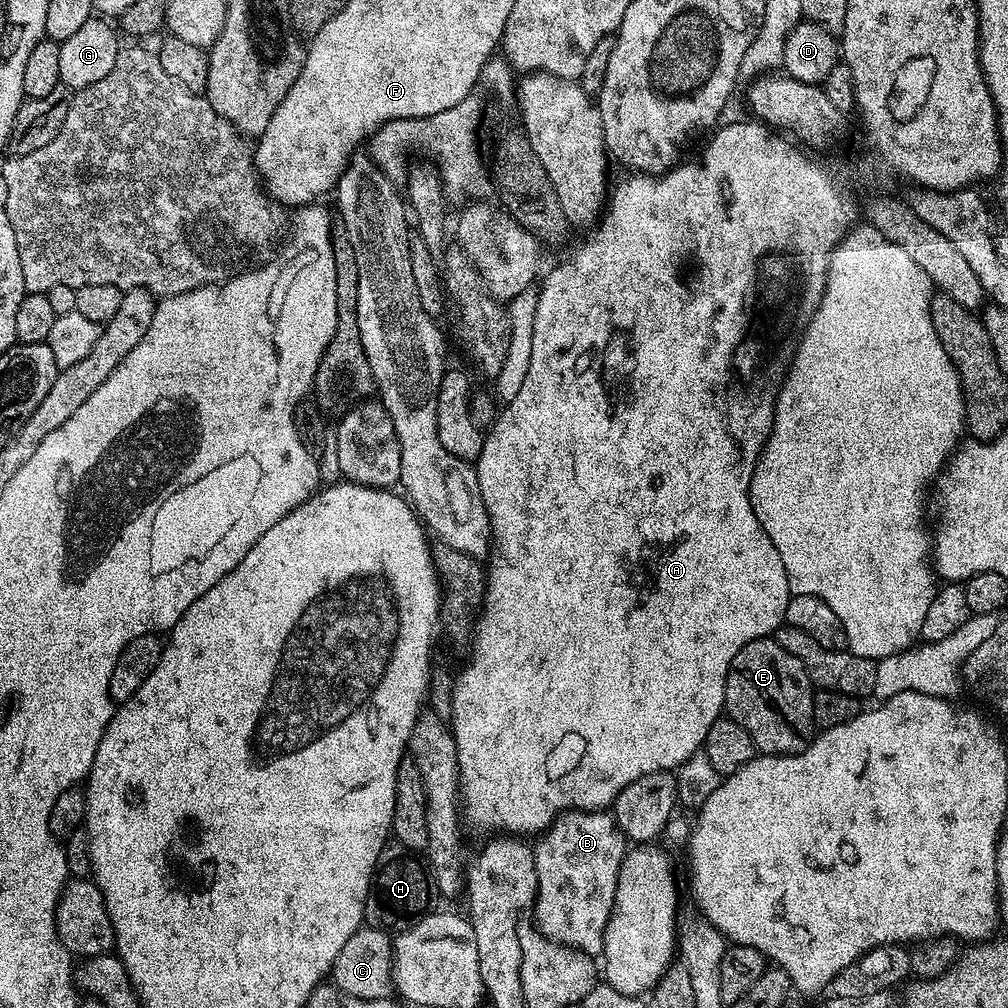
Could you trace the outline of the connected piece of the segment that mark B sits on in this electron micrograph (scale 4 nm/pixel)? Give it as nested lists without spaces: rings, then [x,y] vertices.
[[[607,811],[563,813],[553,820],[534,844],[536,861],[536,903],[534,923],[543,936],[566,948],[574,948],[596,958],[603,953],[606,926],[612,917],[614,898],[618,890],[618,874],[626,855],[626,837],[616,826],[615,815]]]

